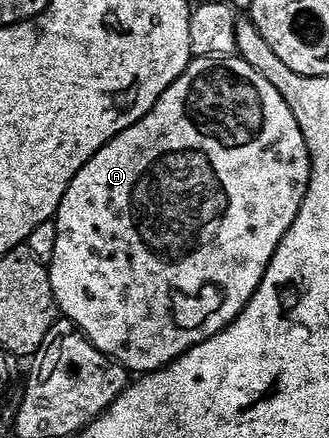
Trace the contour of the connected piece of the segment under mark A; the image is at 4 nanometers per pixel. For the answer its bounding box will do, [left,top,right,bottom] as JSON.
[47,54,309,373]

